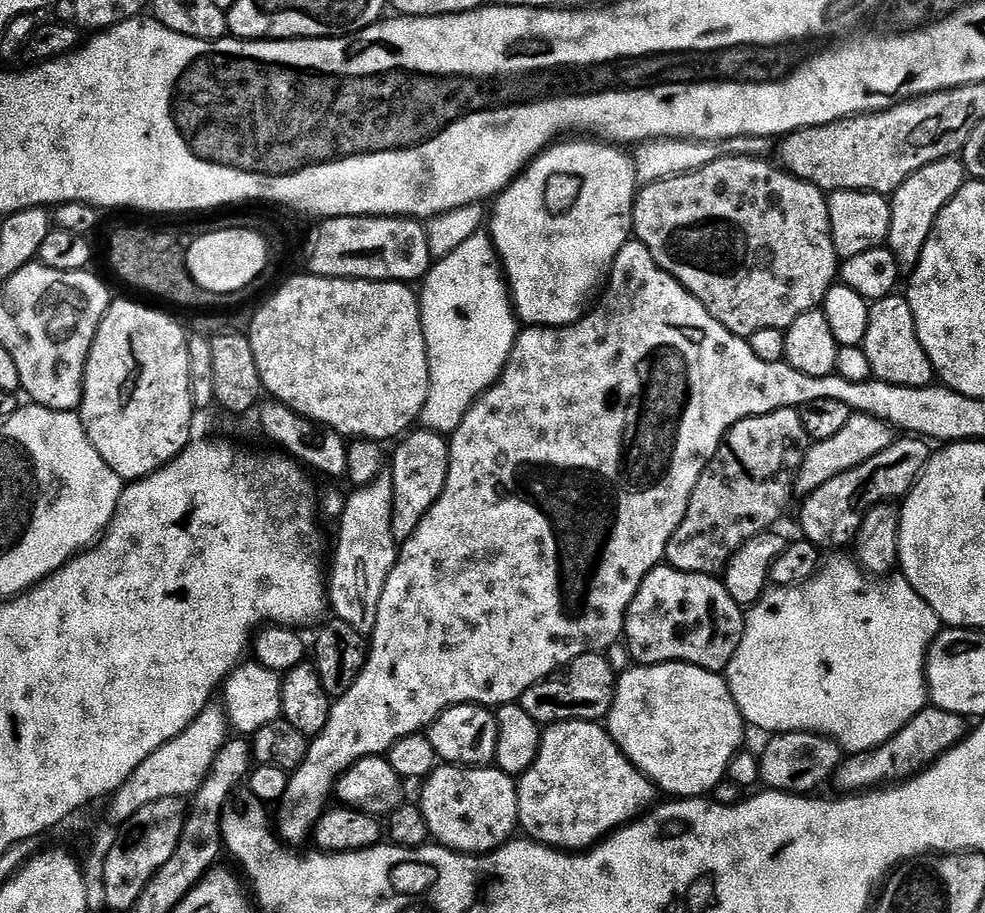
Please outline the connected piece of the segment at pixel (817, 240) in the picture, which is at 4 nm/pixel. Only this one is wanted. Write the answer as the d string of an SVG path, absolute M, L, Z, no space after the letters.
M727 156L710 162L710 166L699 168L696 172L687 172L684 176L672 176L669 180L643 185L637 191L636 205L632 207L632 230L635 239L641 240L650 250L650 254L654 254L658 266L662 266L662 270L671 274L691 296L698 298L698 302L702 302L702 306L706 306L706 310L714 319L722 322L726 330L745 338L758 334L758 330L787 330L794 321L802 318L802 314L817 311L823 305L828 291L838 280L838 257L832 241L828 196L814 185L807 184L804 180L791 176L775 163L772 164L767 164L764 158Z

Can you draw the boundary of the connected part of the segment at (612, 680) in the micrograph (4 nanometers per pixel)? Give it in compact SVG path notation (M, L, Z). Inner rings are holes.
M587 652L574 658L560 671L530 686L530 690L520 696L518 703L541 726L559 724L561 720L603 721L612 709L618 679L617 669L612 669L606 657L598 652Z

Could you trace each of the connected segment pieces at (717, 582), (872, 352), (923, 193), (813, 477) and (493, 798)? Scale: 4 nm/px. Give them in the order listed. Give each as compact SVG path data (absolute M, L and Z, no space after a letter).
M657 566L653 572L646 574L646 578L642 582L642 586L638 590L638 594L634 598L634 602L630 602L628 614L624 618L624 634L623 639L628 640L628 652L633 656L635 663L640 666L649 664L693 664L699 668L705 668L711 672L723 673L727 669L728 663L734 658L734 654L738 650L738 646L744 637L744 617L745 609L738 602L734 602L734 598L730 598L730 594L726 590L723 579L707 576L706 574L694 574L693 572L683 572L671 566Z
M891 294L871 305L870 326L862 347L866 358L870 358L870 370L875 379L894 386L927 388L934 380L932 363L922 342L918 342L918 330L907 295L898 295Z
M948 156L944 160L930 162L930 166L922 166L922 170L910 174L910 178L906 178L906 182L902 182L902 186L898 186L898 190L891 193L892 213L886 247L894 254L901 273L911 274L918 266L922 250L936 225L936 217L956 197L964 183L966 169L963 159Z
M854 414L850 422L846 422L846 426L838 430L838 434L834 434L834 438L817 440L809 447L802 466L794 477L795 491L801 497L809 496L814 490L818 490L818 486L826 486L830 478L862 466L862 462L874 458L874 454L882 454L882 450L886 450L886 446L890 446L893 439L894 432L889 425L873 416Z
M438 766L432 775L423 781L418 803L426 814L428 830L433 841L454 852L483 854L501 848L517 835L520 822L518 810L518 784L511 776L495 766Z

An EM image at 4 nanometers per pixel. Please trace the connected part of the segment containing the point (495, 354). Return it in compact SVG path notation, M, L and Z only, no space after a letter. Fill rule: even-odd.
M482 230L478 234L474 234L474 238L469 238L462 246L458 246L458 250L454 250L454 254L450 254L446 258L435 261L432 267L429 268L427 276L422 281L422 287L419 289L418 295L420 297L420 312L422 318L422 330L425 332L425 342L428 347L428 358L430 366L430 390L426 398L426 406L422 410L419 418L419 423L423 425L429 432L439 432L441 434L451 434L456 431L456 427L462 422L464 415L471 410L472 405L496 383L504 374L504 367L507 366L508 361L512 358L512 348L516 345L516 338L518 335L518 317L514 311L512 297L508 282L504 274L503 267L496 255L496 249L492 242L492 237L487 231Z

